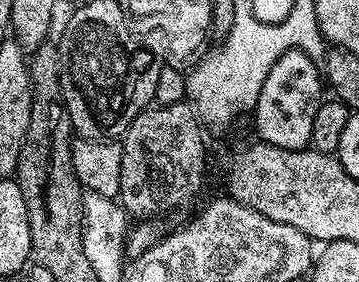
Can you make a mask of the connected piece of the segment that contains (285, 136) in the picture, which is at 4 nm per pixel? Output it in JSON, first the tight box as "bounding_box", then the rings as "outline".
{"bounding_box":[252,49,324,149],"outline":[[[298,49],[288,51],[276,59],[264,87],[260,87],[258,102],[254,104],[252,118],[254,129],[258,132],[259,142],[272,147],[285,149],[305,149],[312,139],[312,123],[316,120],[316,111],[322,106],[324,77],[317,62]]]}

